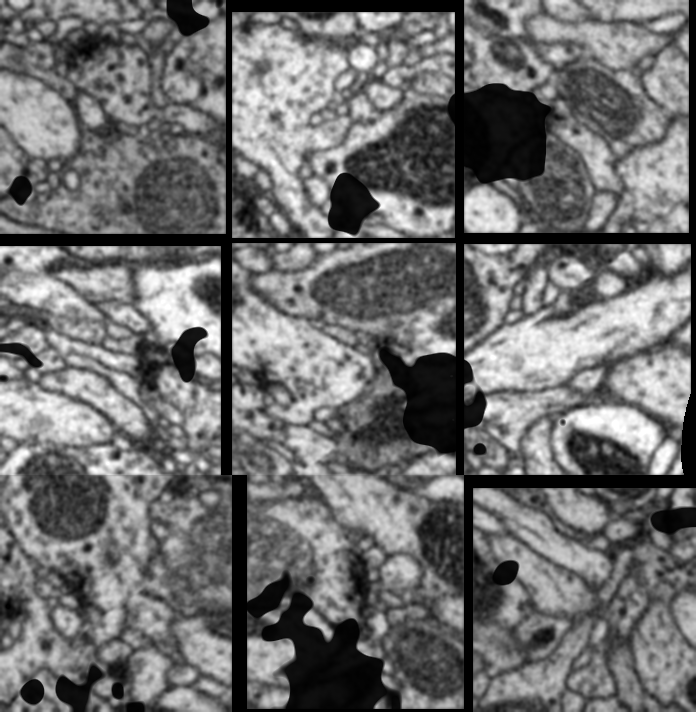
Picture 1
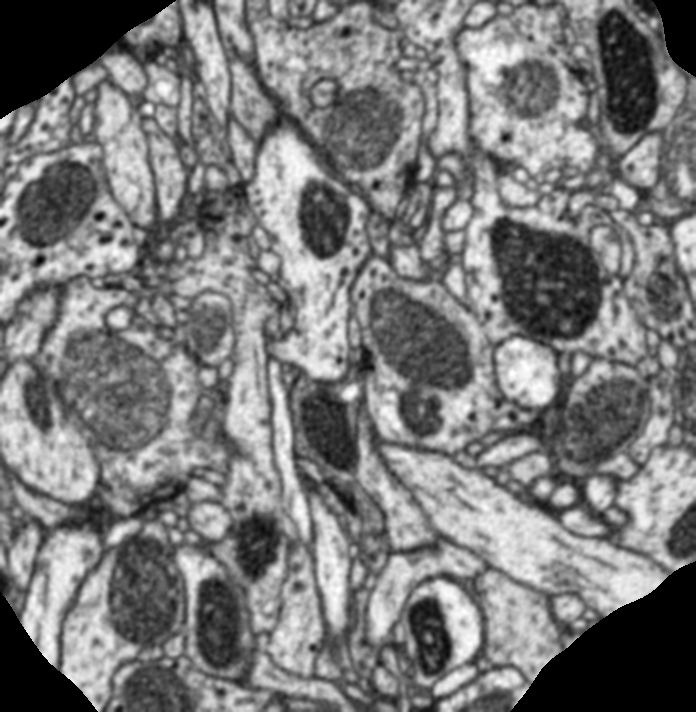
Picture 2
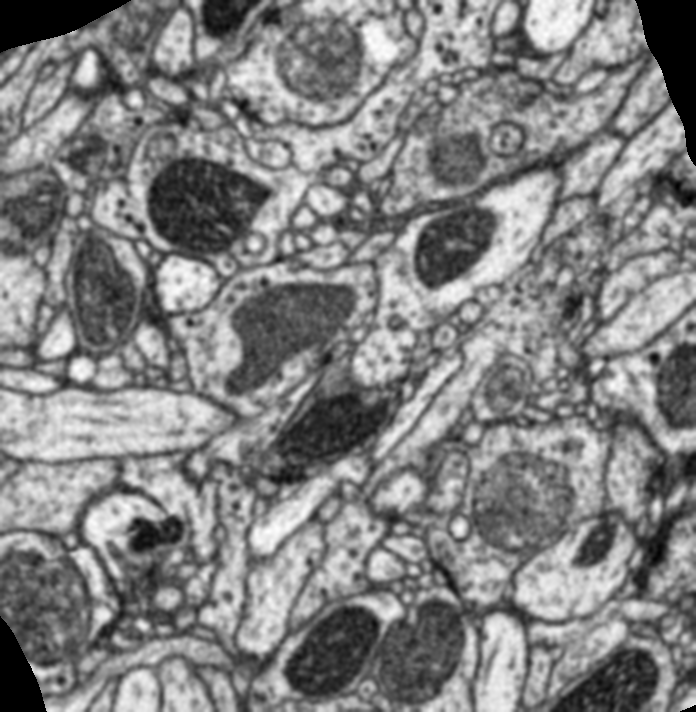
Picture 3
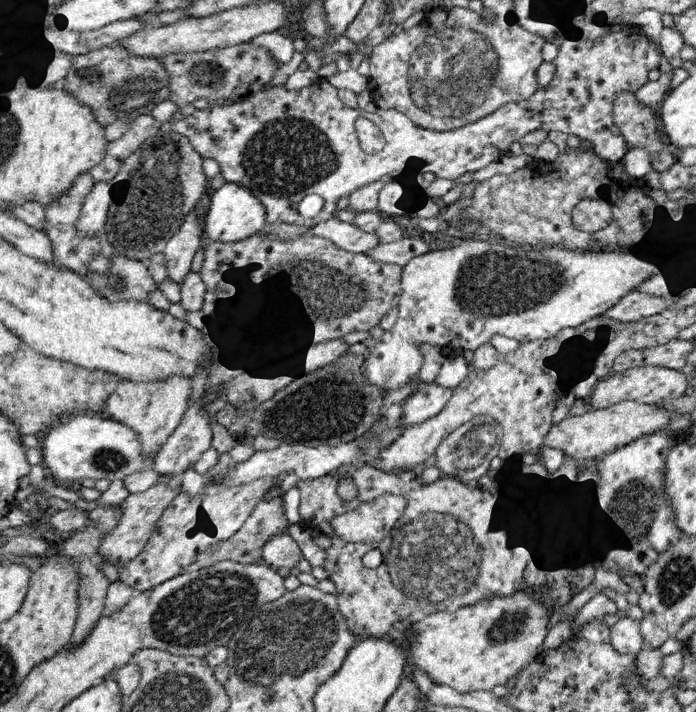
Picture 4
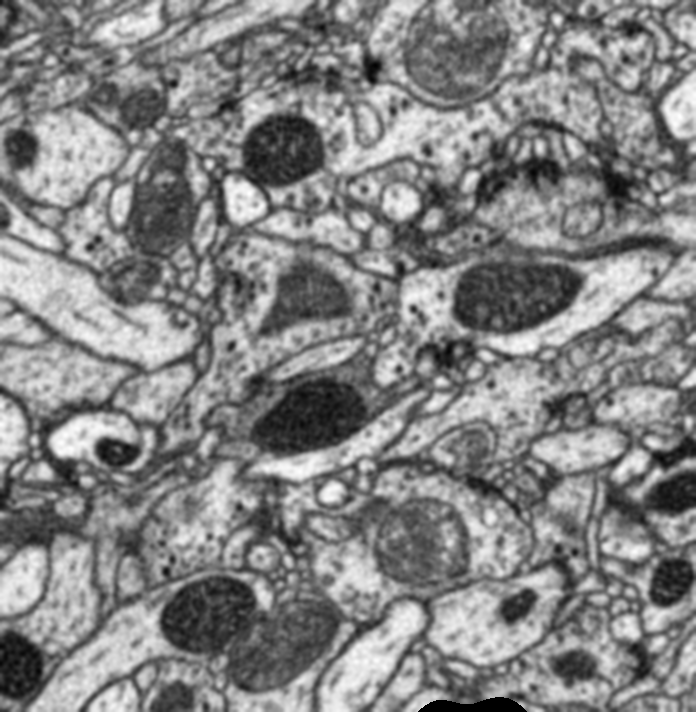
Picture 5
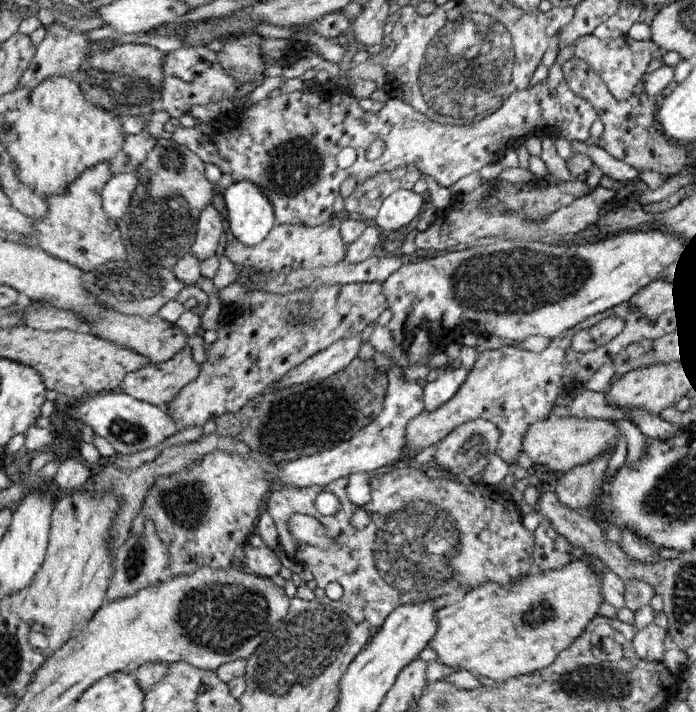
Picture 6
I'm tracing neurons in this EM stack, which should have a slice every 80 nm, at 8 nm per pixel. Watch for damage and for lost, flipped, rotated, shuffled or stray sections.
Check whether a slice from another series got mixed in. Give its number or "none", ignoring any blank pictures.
none

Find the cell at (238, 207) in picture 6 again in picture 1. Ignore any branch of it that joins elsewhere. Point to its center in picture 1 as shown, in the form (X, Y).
(484, 214)

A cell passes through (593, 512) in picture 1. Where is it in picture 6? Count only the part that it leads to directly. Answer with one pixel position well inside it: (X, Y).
(157, 384)

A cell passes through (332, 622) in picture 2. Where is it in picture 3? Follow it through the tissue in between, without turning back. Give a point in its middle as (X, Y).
(269, 531)

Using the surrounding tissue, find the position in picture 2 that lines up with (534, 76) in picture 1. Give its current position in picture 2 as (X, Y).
(671, 332)

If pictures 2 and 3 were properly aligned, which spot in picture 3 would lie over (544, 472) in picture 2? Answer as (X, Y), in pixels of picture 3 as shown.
(113, 357)

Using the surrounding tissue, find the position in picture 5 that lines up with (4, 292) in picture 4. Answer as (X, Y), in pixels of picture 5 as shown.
(27, 289)

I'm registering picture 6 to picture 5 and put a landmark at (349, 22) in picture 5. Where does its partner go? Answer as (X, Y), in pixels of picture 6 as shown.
(368, 39)

